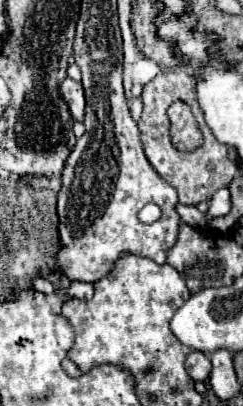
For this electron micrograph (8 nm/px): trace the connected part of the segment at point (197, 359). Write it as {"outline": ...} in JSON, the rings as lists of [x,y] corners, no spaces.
{"outline":[[[190,352],[186,358],[186,370],[192,380],[206,380],[212,370],[210,356],[204,352]]]}

